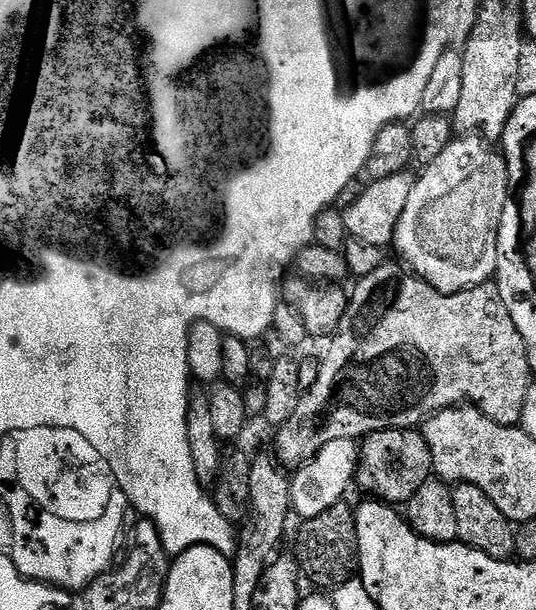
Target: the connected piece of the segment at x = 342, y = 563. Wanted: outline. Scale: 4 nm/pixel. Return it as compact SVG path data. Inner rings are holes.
M342 501L336 503L335 505L331 505L331 509L327 509L327 513L319 513L319 517L304 520L304 522L300 524L302 527L301 532L299 532L297 535L297 554L295 554L295 557L300 564L300 570L303 572L304 578L306 580L309 578L310 581L313 582L315 586L317 586L314 588L325 589L321 587L329 587L328 589L336 589L344 585L344 583L350 583L350 581L358 574L359 560L357 557L357 512L352 506L349 508L347 504L348 502Z

